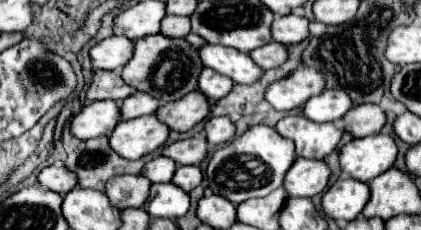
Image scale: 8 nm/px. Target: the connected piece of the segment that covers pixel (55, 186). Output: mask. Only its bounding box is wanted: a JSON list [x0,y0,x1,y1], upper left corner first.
[39,165,77,195]

